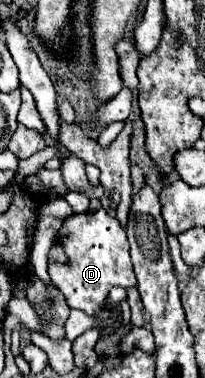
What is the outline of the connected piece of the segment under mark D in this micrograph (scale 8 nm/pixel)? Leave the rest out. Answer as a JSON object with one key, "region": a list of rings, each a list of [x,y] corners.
{"region":[[[105,209],[67,217],[55,235],[55,243],[63,247],[69,265],[51,261],[49,275],[55,287],[65,295],[65,301],[71,309],[81,309],[87,315],[99,315],[111,287],[135,287],[135,273],[125,229],[115,217],[107,215]]]}

